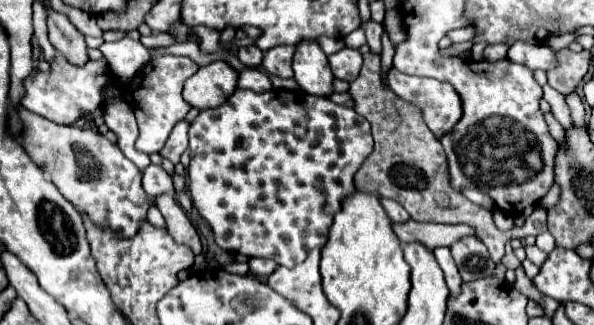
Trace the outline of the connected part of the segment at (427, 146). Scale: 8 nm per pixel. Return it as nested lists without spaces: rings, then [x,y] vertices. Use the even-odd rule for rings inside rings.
[[[367,53],[363,55],[363,69],[359,77],[349,85],[349,95],[355,101],[355,111],[363,115],[371,123],[373,131],[373,153],[363,161],[359,171],[355,173],[355,187],[375,191],[381,197],[393,199],[401,203],[411,219],[427,221],[427,223],[467,223],[477,231],[477,237],[487,243],[489,254],[495,263],[499,263],[505,255],[505,245],[513,238],[538,236],[547,231],[547,222],[541,225],[541,210],[536,209],[526,217],[524,225],[510,231],[499,231],[493,221],[493,211],[483,209],[461,193],[455,193],[449,187],[447,159],[439,139],[431,133],[431,129],[423,123],[421,109],[415,103],[409,103],[397,97],[383,81],[381,71],[381,55]]]

